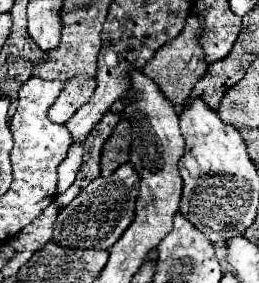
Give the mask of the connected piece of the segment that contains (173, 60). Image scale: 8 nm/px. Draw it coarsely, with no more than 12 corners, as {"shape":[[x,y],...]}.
{"shape":[[189,16],[183,32],[161,46],[143,74],[179,108],[207,72]]}

